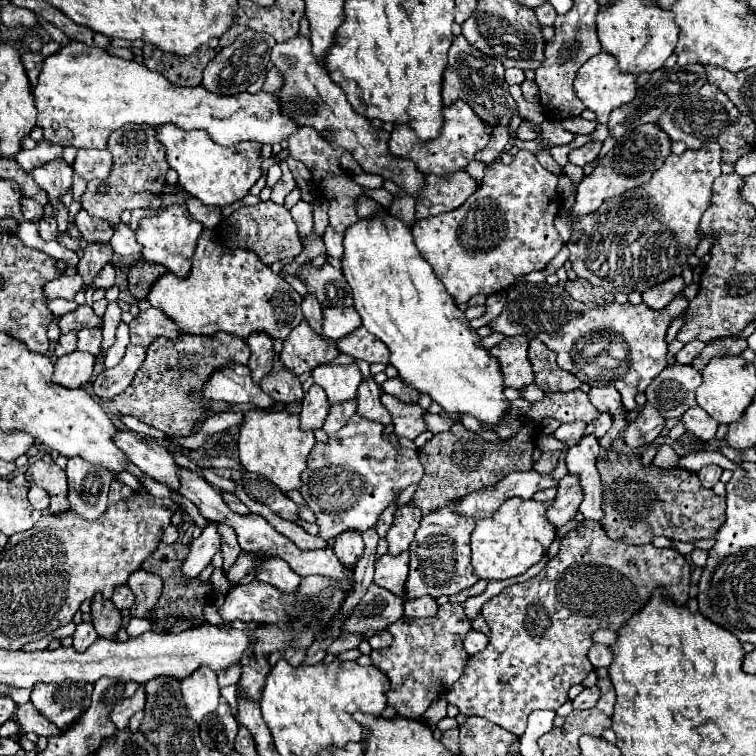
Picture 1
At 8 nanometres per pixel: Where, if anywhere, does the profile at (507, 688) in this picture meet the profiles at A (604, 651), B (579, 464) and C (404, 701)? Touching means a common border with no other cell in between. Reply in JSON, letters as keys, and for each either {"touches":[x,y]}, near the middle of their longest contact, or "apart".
{"A":{"touches":[589,658]},"B":{"touches":[592,521]},"C":{"touches":[459,677]}}

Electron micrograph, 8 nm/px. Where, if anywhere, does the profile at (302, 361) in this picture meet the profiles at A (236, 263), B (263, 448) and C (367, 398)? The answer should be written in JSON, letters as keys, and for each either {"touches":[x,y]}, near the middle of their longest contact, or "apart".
{"A":{"touches":[293,328]},"B":"apart","C":"apart"}

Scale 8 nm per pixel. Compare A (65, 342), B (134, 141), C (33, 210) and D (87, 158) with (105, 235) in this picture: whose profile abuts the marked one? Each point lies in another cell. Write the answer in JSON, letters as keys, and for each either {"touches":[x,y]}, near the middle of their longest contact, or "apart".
{"A":"apart","B":{"touches":[97,216]},"C":"apart","D":"apart"}

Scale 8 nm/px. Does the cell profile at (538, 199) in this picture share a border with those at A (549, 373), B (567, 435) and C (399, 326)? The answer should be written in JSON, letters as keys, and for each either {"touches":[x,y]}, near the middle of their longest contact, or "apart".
{"A":"apart","B":"apart","C":{"touches":[431,268]}}

